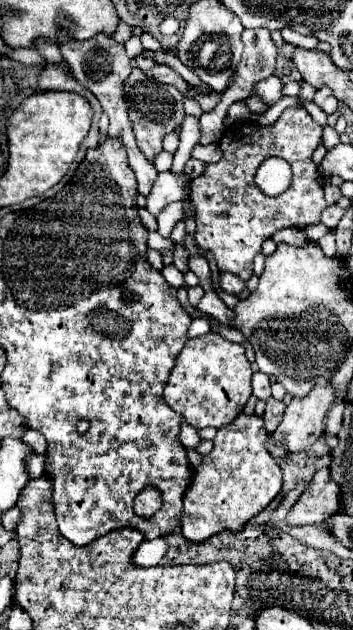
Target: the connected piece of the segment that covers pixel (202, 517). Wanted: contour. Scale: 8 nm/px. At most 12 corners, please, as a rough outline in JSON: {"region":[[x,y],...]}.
{"region":[[263,420],[219,428],[183,498],[191,542],[241,530],[281,490]]}

